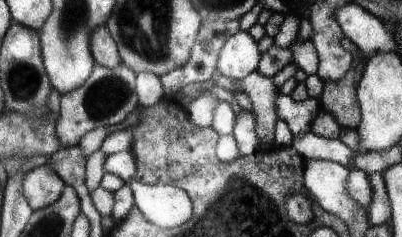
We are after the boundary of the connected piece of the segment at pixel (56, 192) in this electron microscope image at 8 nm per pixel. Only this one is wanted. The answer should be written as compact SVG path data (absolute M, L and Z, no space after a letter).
M48 165L29 170L22 183L25 199L33 210L40 210L59 200L65 185Z

